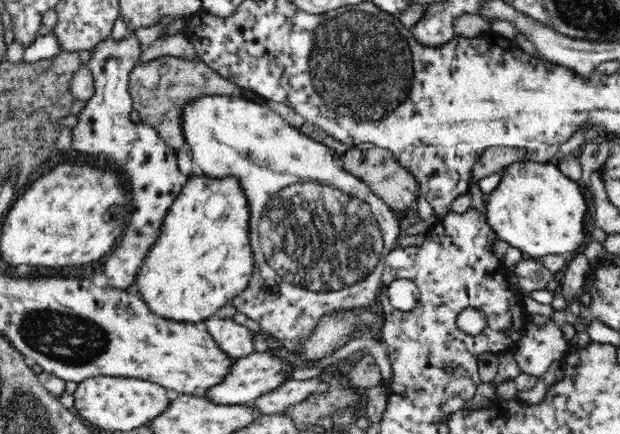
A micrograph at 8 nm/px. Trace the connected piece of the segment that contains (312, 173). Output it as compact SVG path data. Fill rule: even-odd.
M208 94L200 98L192 98L182 106L180 114L180 125L182 125L182 135L186 144L190 146L191 160L194 160L203 170L203 174L214 178L224 178L224 176L235 176L240 179L241 187L246 193L250 209L250 241L254 252L254 272L245 290L232 299L232 305L236 312L245 314L248 318L257 322L260 330L270 333L286 350L297 352L309 339L313 330L317 329L317 324L323 316L331 315L338 311L358 310L366 311L377 307L377 296L381 285L381 278L385 268L385 256L390 250L397 247L398 234L401 226L397 211L394 211L380 199L376 197L366 183L360 181L356 176L342 169L334 151L326 145L312 140L309 136L291 126L278 113L273 111L265 103L257 103L246 99L244 96L220 96L219 94Z

